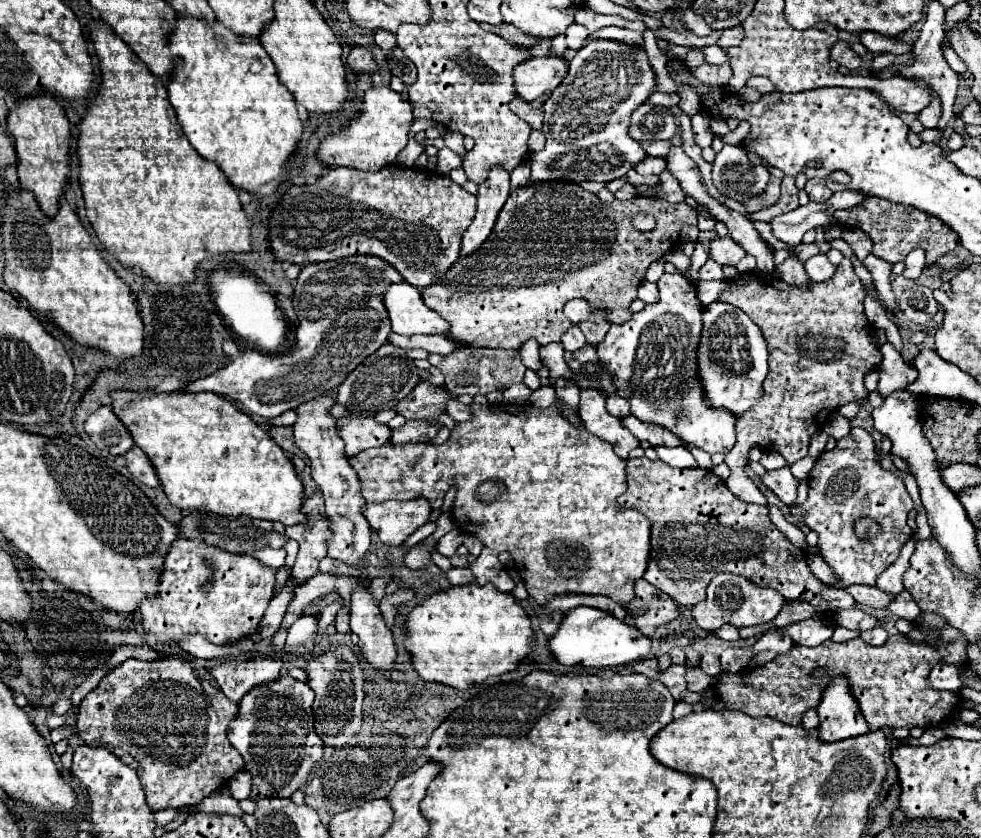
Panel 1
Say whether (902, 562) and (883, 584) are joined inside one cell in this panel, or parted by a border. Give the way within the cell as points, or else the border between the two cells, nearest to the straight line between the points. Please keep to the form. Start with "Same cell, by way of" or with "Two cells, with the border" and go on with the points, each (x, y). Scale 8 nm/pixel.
Same cell, by way of (891, 573)

